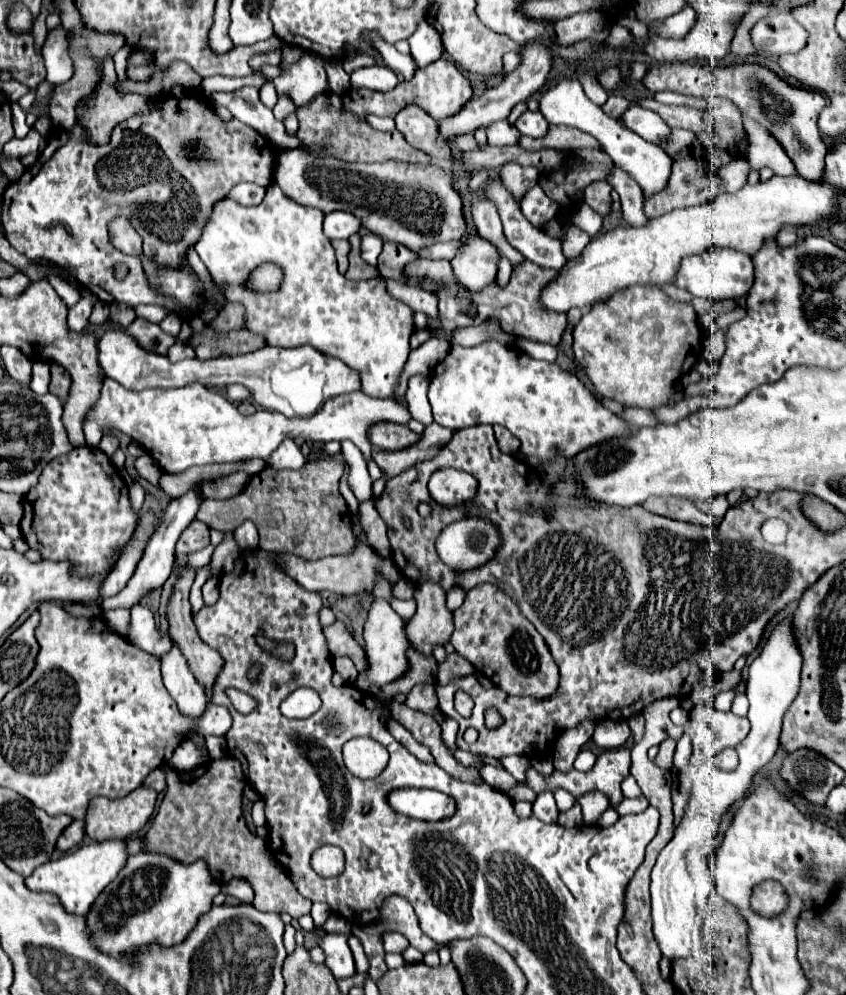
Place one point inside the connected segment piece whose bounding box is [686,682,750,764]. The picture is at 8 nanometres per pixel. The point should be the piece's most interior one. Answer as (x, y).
(711, 730)

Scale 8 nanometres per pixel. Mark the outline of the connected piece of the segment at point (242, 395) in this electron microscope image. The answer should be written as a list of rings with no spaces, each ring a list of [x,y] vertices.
[[[232,384],[232,386],[226,386],[226,394],[228,394],[228,400],[230,402],[244,402],[244,400],[250,400],[252,394],[246,386],[238,386],[238,384]]]

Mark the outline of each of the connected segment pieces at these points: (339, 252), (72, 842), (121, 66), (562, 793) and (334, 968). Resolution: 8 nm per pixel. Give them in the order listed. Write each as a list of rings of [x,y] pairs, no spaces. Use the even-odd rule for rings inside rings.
[[[334,240],[332,242],[334,252],[336,252],[336,260],[338,260],[338,270],[344,274],[348,268],[348,252],[350,252],[350,242],[348,240]]]
[[[76,820],[76,822],[72,822],[72,824],[62,832],[62,836],[58,838],[56,848],[62,850],[62,852],[72,850],[74,846],[78,846],[78,844],[82,842],[82,838],[84,838],[84,822]]]
[[[125,44],[113,57],[115,71],[117,74],[117,79],[119,81],[126,79],[125,69],[129,53],[130,53],[130,47],[127,44]]]
[[[556,790],[554,792],[554,800],[556,800],[556,806],[558,806],[560,812],[570,810],[574,806],[574,802],[576,802],[576,798],[570,792],[566,792],[566,790]]]
[[[324,934],[318,946],[324,950],[324,964],[334,974],[334,978],[348,978],[354,974],[354,958],[348,948],[350,934]]]

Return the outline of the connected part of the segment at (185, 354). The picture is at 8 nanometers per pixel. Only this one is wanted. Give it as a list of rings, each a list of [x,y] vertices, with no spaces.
[[[176,342],[168,350],[168,358],[170,358],[170,362],[178,362],[178,360],[184,360],[184,358],[196,358],[196,354],[194,354],[194,348],[192,346],[186,346],[186,344]]]

